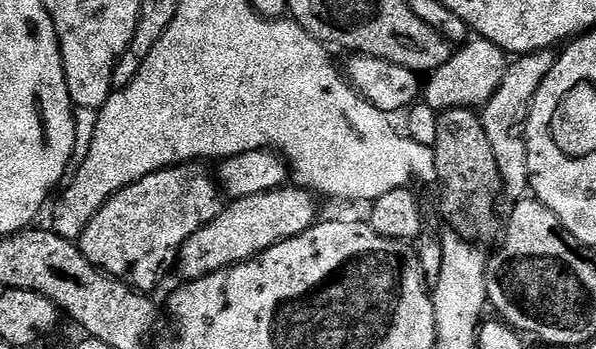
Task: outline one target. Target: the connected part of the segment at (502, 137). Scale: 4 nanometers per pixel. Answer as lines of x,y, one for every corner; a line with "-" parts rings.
553,50
534,51
531,55
517,56
507,66
504,81
500,83
494,96
480,111
482,124
488,133
488,141
492,145
492,153
496,157
496,165
502,174
502,189
505,198
510,198
510,201
527,198
530,191
526,136
522,130
530,115
530,107
534,103
536,93
540,85
544,85
544,77
552,73
555,58

